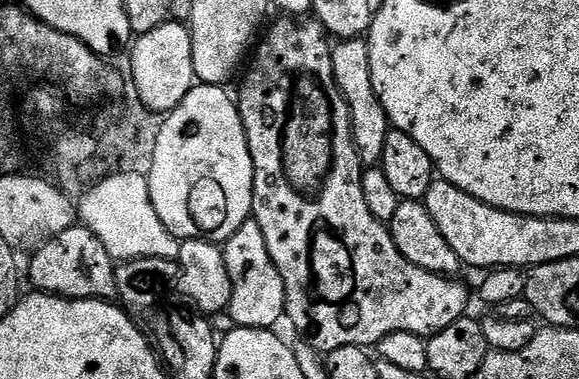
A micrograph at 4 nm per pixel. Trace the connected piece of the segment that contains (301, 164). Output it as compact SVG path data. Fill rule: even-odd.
M294 19L278 20L282 21L276 22L270 30L267 28L261 34L260 40L249 58L249 61L251 60L250 70L247 71L246 78L242 81L242 90L236 93L236 104L240 119L244 123L248 151L252 155L252 167L254 168L252 220L260 227L260 231L264 231L264 243L268 243L268 255L272 255L272 263L276 263L276 267L280 271L280 279L284 279L285 316L288 321L290 317L295 331L300 335L298 337L322 355L336 351L336 347L345 345L374 347L377 346L380 339L384 339L384 335L396 331L408 331L412 335L420 335L429 339L434 334L444 331L444 327L467 316L469 309L466 308L470 305L470 297L472 301L471 290L469 293L458 282L458 279L451 279L449 276L432 271L424 271L420 267L408 263L408 259L404 259L404 255L400 255L396 243L392 243L389 228L370 214L368 203L364 203L364 191L362 190L364 166L362 160L358 158L358 149L354 146L354 133L350 130L350 112L346 106L346 100L342 98L342 93L338 90L338 84L332 71L332 59L330 58L332 45L328 40L328 34L314 19L306 19L301 23Z

